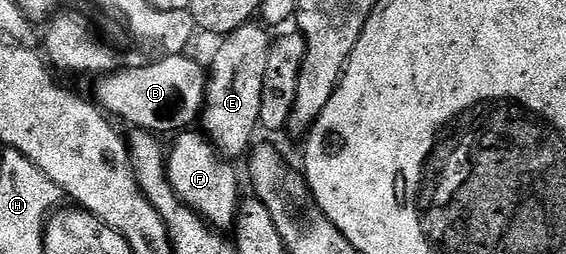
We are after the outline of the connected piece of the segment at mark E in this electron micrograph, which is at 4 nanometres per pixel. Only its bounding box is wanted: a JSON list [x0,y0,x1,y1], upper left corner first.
[202,20,274,160]

